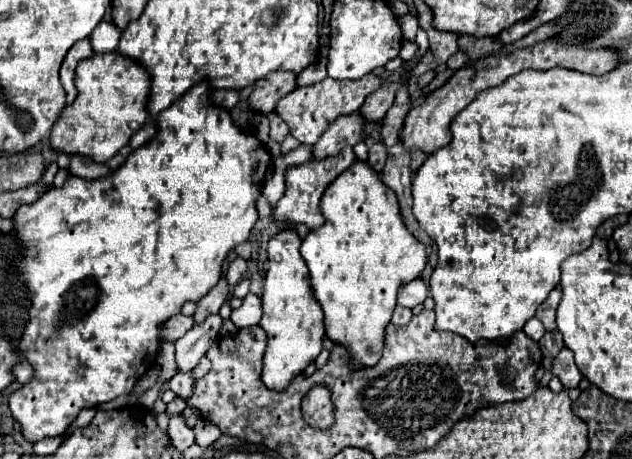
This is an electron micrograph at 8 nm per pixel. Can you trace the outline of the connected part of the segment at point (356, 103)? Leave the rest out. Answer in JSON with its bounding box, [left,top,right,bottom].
[274,73,380,145]

